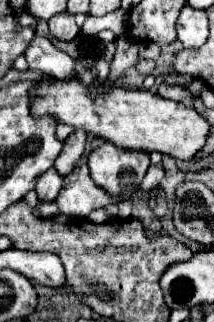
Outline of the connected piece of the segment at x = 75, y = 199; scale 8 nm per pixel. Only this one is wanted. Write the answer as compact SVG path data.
M86 164L76 166L64 178L64 186L56 198L56 204L62 214L82 216L82 218L86 218L96 208L104 208L116 202L118 202L118 196L102 192L102 188L94 184Z

